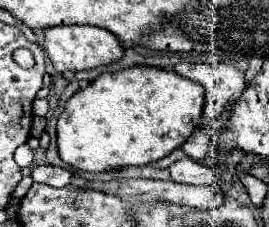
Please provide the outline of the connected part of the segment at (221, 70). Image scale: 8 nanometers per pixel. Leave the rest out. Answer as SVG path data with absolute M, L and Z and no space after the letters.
M176 64L174 72L200 82L204 86L206 104L202 116L208 120L220 118L228 102L240 96L246 88L244 74L230 64Z

